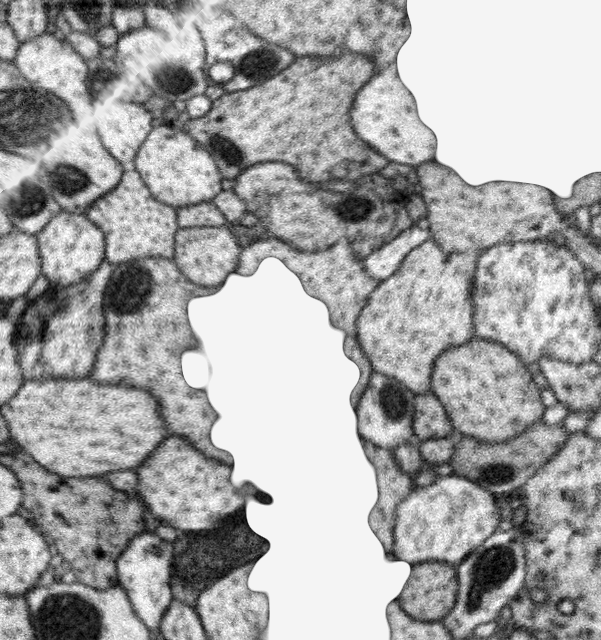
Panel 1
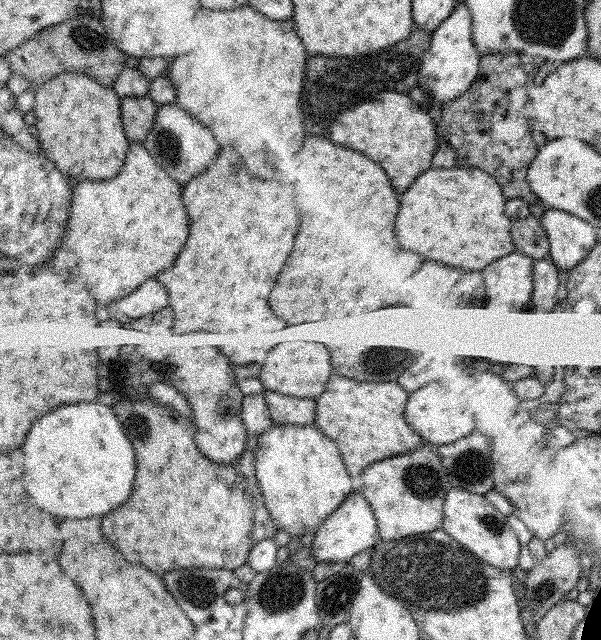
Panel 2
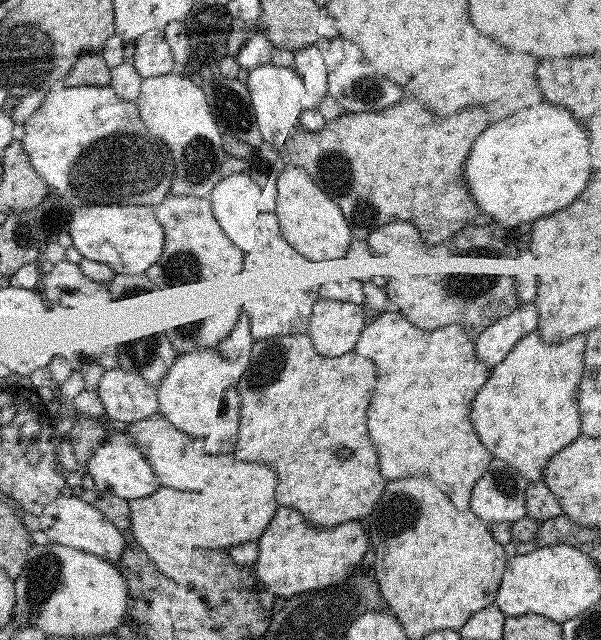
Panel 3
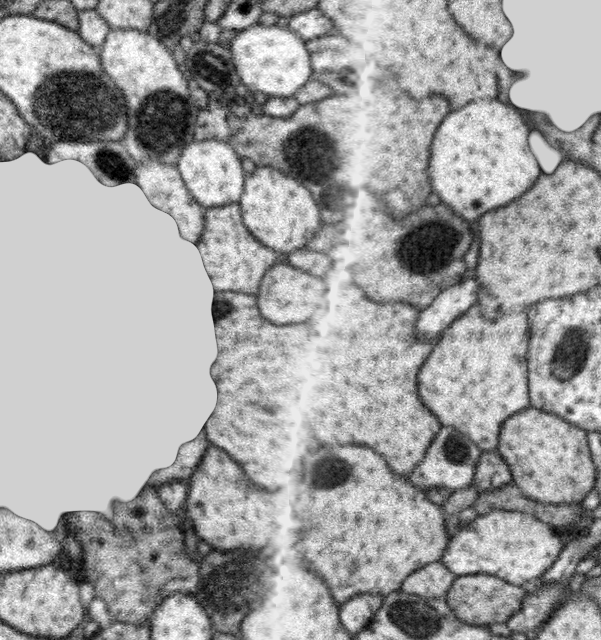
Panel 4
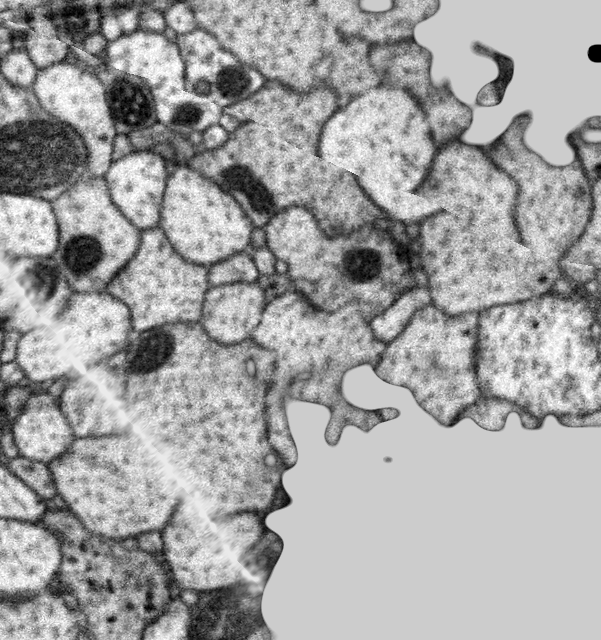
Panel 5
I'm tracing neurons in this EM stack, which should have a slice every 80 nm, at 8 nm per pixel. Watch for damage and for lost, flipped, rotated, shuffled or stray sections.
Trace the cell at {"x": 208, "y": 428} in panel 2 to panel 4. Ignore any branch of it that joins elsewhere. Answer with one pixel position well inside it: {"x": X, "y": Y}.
{"x": 413, "y": 259}

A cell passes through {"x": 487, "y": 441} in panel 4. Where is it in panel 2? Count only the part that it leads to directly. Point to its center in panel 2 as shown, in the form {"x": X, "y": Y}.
{"x": 114, "y": 236}

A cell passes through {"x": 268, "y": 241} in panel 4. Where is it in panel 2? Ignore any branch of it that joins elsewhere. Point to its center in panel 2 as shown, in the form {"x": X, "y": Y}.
{"x": 303, "y": 475}

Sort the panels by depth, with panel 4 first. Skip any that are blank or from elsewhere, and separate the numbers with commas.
4, 3, 5, 1, 2

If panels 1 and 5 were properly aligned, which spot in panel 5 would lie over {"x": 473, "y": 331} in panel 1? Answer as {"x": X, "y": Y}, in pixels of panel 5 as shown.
{"x": 485, "y": 386}

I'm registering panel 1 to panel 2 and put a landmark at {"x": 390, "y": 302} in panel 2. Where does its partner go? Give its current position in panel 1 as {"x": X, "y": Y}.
{"x": 138, "y": 314}

